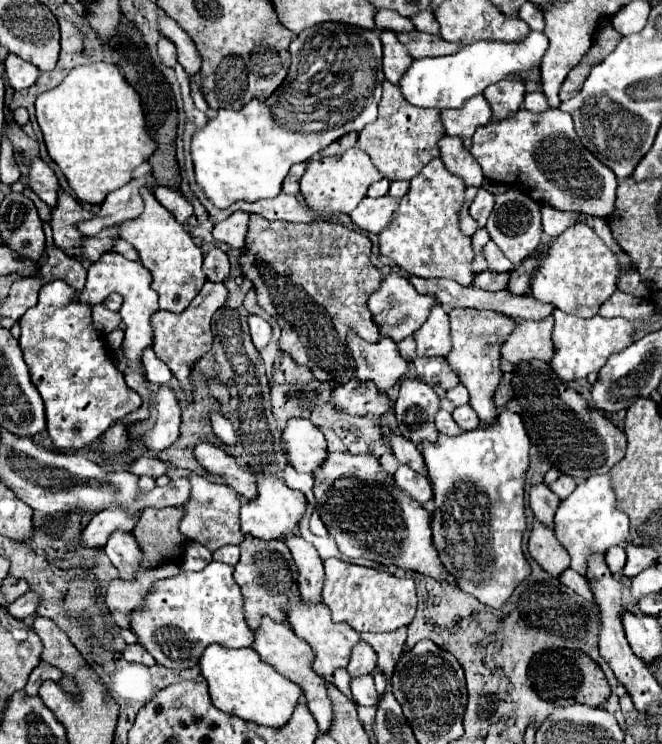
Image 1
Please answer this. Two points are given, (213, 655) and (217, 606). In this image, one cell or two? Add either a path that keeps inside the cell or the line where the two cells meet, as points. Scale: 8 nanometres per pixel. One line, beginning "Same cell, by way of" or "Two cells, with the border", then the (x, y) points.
Two cells, with the border (198, 665), (201, 655), (204, 653), (204, 650), (210, 644), (221, 644), (226, 648), (233, 649), (251, 647)

